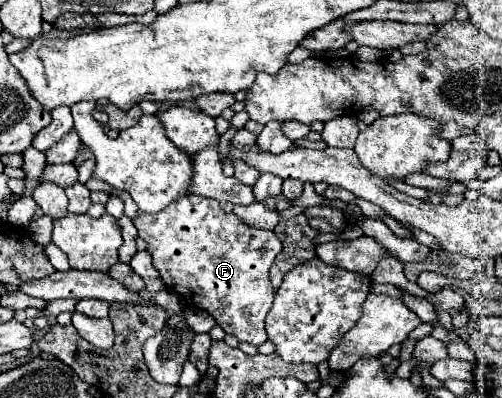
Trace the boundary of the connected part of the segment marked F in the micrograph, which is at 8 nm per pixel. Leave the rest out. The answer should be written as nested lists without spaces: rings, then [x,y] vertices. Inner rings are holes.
[[[186,195],[178,201],[172,201],[166,209],[158,213],[138,211],[134,225],[138,229],[138,237],[148,243],[146,251],[152,255],[152,263],[162,281],[168,289],[176,291],[186,301],[186,305],[210,313],[214,321],[226,333],[232,333],[238,341],[256,347],[266,341],[264,317],[270,311],[274,299],[274,291],[268,283],[268,271],[276,255],[282,251],[282,241],[274,235],[274,231],[248,227],[234,213],[224,213],[218,201],[198,195]]]

